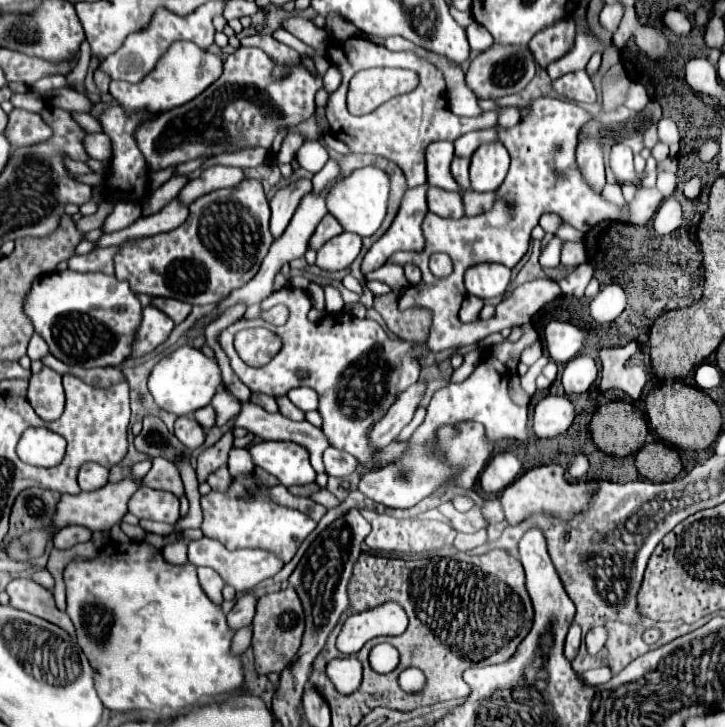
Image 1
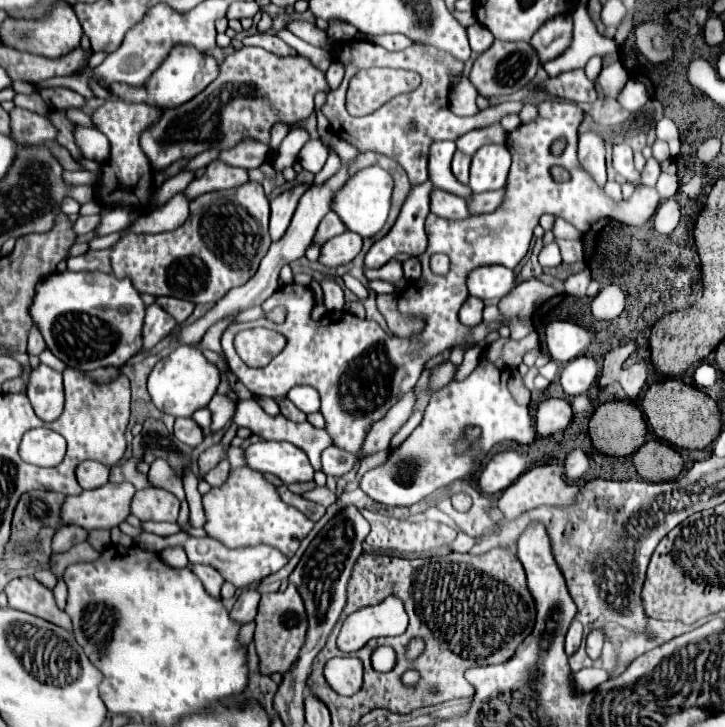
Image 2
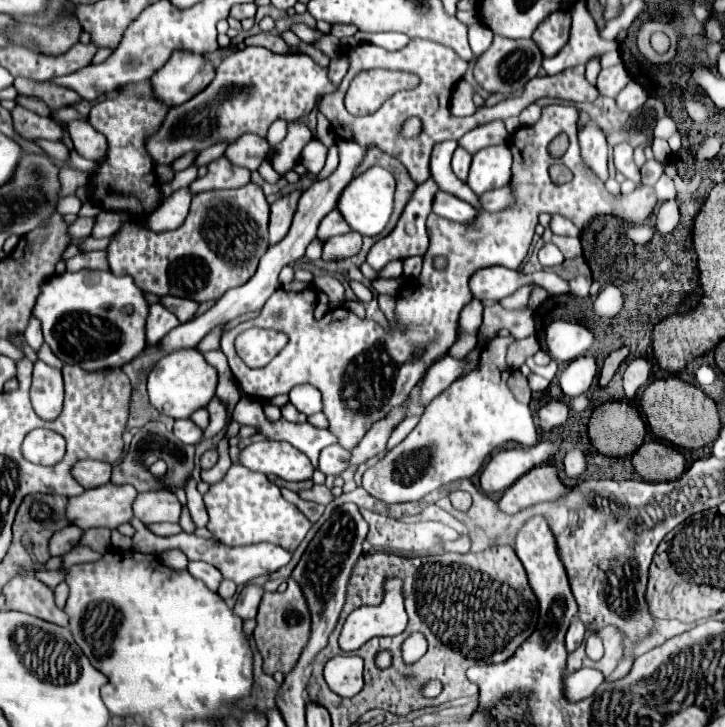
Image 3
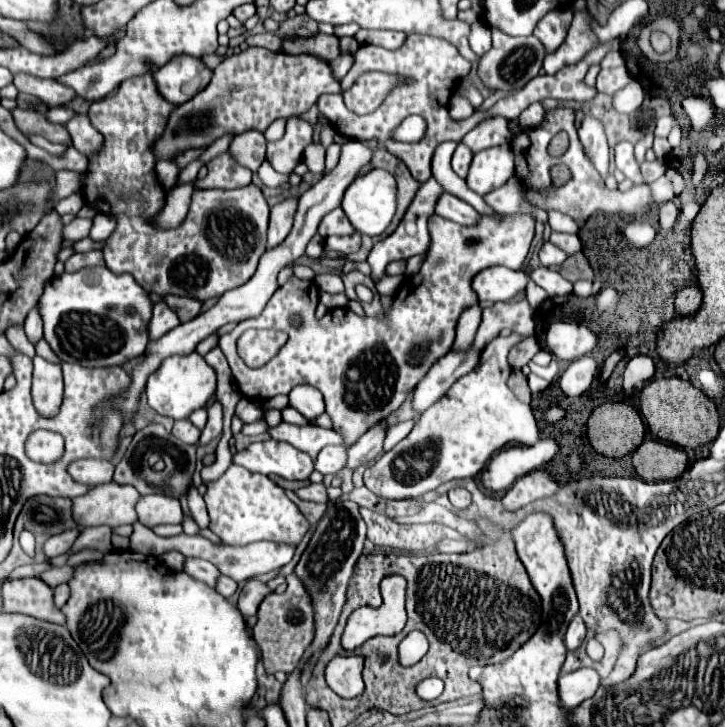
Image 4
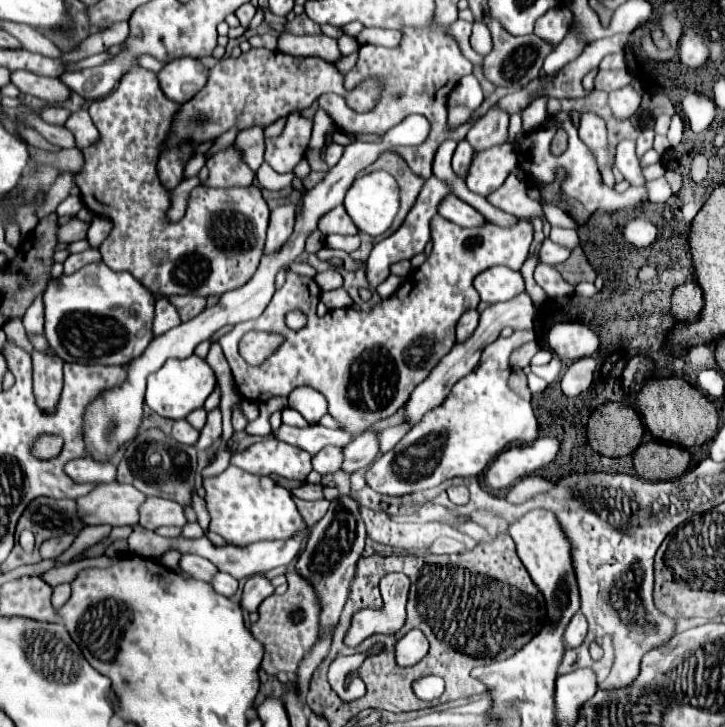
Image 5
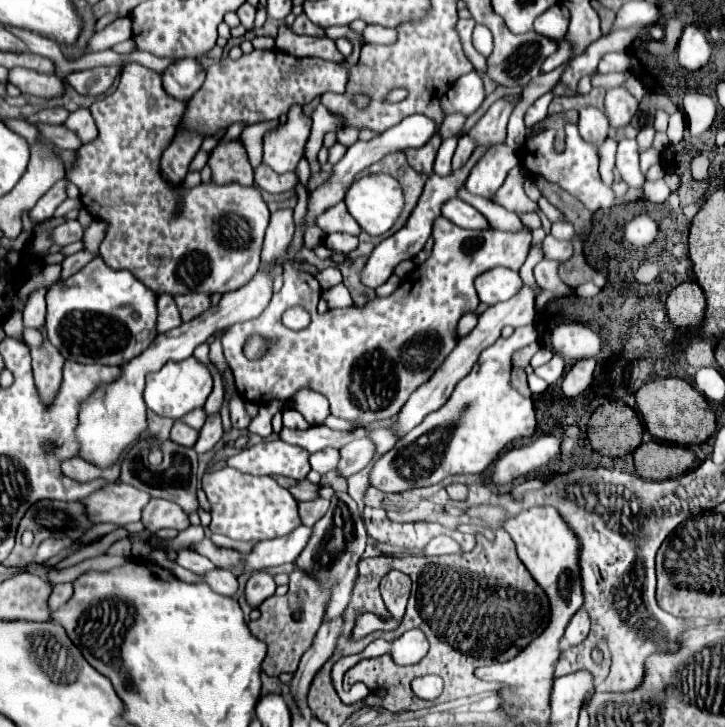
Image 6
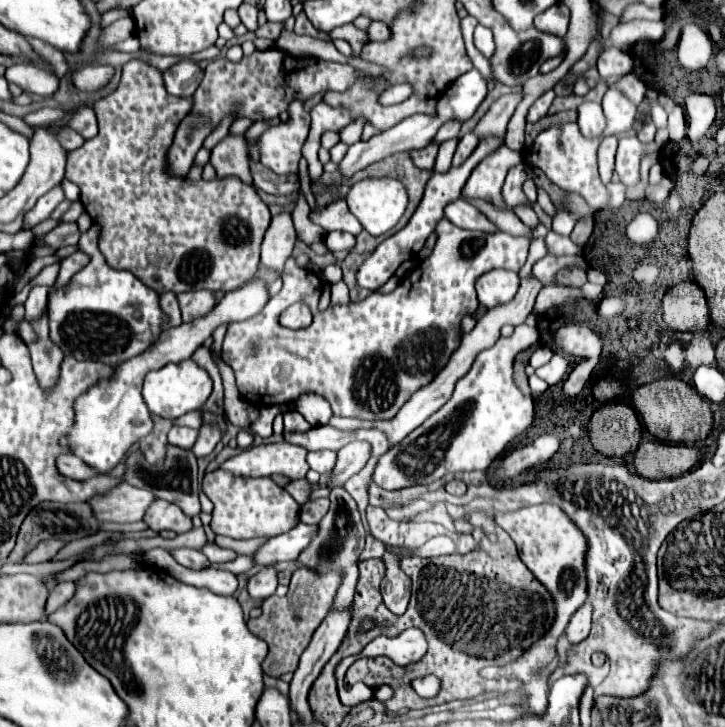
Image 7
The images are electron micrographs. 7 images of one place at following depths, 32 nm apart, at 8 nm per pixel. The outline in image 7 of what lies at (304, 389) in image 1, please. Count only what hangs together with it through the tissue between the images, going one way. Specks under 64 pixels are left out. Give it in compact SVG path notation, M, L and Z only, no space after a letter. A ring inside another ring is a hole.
M316 394L300 396L294 402L294 408L306 418L306 422L310 426L326 426L330 422L330 418L334 416L330 404L326 400L322 400L320 396L316 396Z

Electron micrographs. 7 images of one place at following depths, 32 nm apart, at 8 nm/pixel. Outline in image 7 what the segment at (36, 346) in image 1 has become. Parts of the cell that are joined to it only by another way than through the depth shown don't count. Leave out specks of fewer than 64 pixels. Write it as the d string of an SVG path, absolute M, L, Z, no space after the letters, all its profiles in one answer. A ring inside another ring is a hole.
M34 286L34 288L30 290L28 300L24 302L24 306L26 306L26 316L24 316L24 320L26 320L26 322L42 316L42 312L44 312L44 308L46 308L48 290L50 290L48 286Z

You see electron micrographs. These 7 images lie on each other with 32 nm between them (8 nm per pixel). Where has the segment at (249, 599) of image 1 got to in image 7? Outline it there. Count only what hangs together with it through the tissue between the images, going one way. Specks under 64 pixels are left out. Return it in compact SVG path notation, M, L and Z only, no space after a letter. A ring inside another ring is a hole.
M268 564L248 580L248 594L254 600L264 600L274 594L276 586L278 586L278 566Z

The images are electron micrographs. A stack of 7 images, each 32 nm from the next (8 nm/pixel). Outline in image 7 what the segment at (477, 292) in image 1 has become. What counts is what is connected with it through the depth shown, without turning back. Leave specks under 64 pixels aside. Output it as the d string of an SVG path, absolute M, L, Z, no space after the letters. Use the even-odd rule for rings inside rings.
M494 270L478 278L476 292L482 306L496 308L500 304L508 304L518 292L520 278L516 272L510 270Z

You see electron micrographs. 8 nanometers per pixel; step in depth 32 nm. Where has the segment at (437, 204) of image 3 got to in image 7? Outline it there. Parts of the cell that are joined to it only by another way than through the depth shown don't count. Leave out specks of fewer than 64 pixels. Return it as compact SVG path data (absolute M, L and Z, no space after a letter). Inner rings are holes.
M458 198L454 202L450 202L446 208L444 208L444 214L446 218L456 224L458 228L464 228L464 230L480 230L480 232L500 232L496 230L496 224L492 224L476 206L472 206L470 202Z

